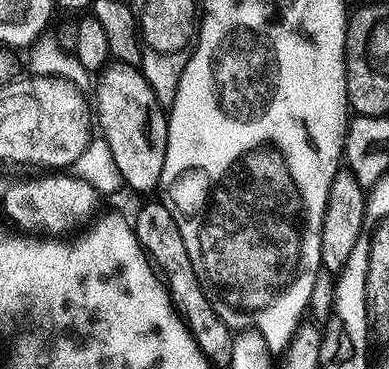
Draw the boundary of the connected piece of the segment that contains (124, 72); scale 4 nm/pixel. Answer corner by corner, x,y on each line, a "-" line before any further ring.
116,62
109,65
99,78
96,102
94,98
94,118
99,129
100,126
104,129
102,137
109,142
123,185
140,194
147,190
155,191
166,160
168,114
165,107
158,104
146,76
135,66

